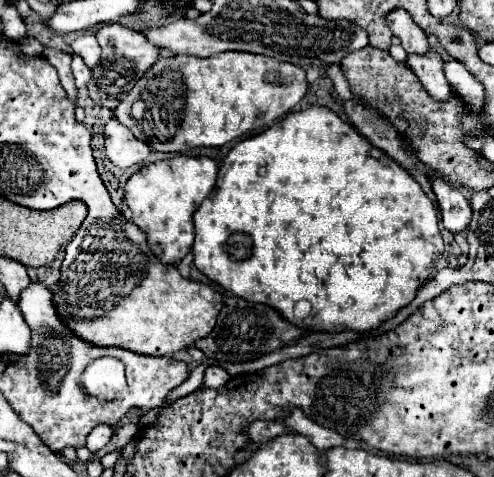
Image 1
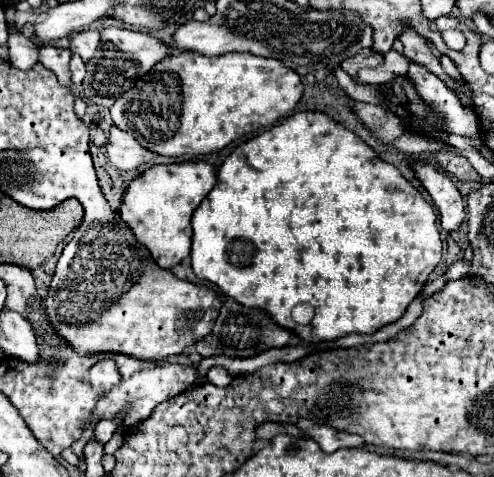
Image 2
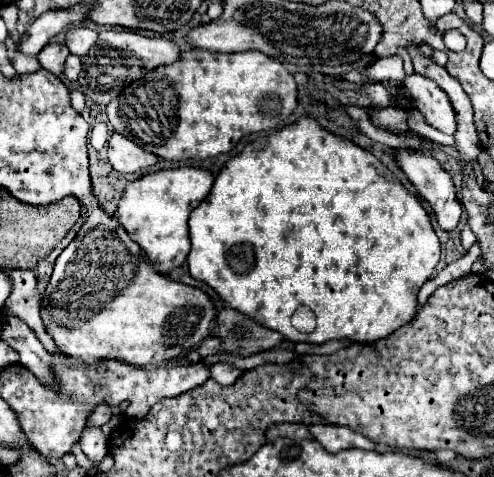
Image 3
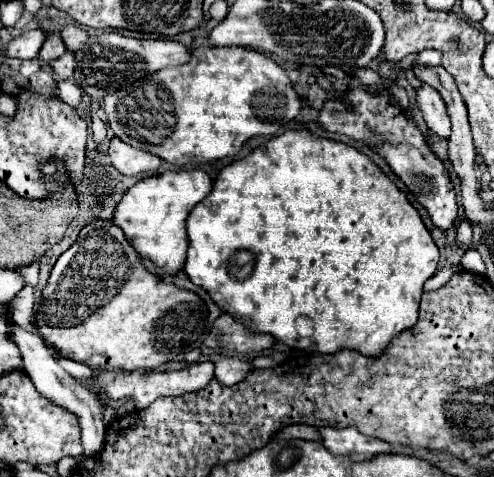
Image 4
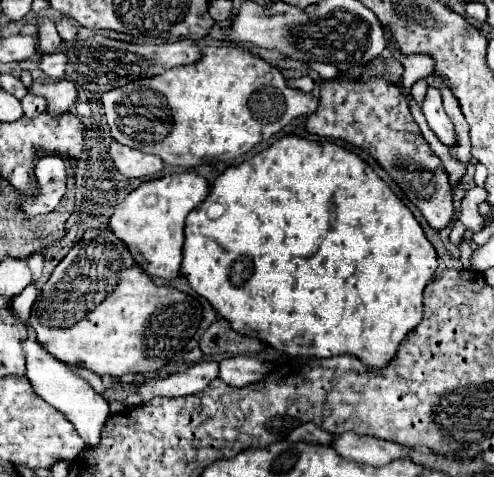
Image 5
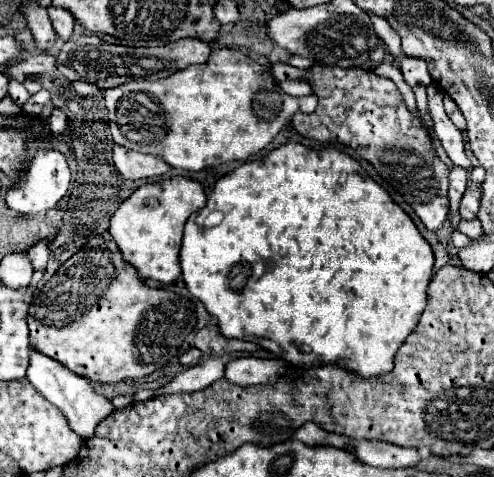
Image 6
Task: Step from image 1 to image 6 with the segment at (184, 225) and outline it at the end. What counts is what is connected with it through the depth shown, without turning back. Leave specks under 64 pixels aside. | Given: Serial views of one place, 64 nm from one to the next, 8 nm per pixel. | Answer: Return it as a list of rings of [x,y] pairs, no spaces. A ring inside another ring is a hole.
[[[174,176],[162,182],[144,184],[134,194],[124,200],[110,218],[110,234],[114,236],[124,260],[138,268],[144,280],[156,280],[162,284],[172,284],[180,272],[180,246],[182,230],[188,216],[206,204],[204,186],[198,180]]]

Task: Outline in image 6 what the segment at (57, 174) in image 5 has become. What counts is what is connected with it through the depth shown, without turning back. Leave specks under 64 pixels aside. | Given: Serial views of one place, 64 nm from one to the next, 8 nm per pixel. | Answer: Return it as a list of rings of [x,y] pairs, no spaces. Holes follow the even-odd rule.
[[[40,150],[28,164],[26,174],[20,182],[12,184],[8,192],[8,204],[12,210],[22,214],[44,214],[56,208],[60,198],[64,198],[70,184],[70,170],[66,158],[58,150]]]

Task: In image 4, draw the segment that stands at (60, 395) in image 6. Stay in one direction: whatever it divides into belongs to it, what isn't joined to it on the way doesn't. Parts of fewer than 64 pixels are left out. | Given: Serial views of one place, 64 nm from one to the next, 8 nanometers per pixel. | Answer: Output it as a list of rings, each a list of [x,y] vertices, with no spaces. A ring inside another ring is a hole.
[[[12,324],[12,334],[10,334],[12,342],[20,348],[20,354],[22,354],[22,360],[24,360],[24,372],[32,378],[34,386],[38,388],[38,392],[42,396],[46,396],[48,400],[60,404],[62,408],[74,412],[80,420],[80,428],[82,428],[82,448],[84,448],[84,454],[94,458],[102,452],[104,448],[104,436],[106,436],[106,426],[102,422],[102,400],[100,396],[92,394],[90,390],[86,390],[82,384],[78,384],[64,368],[58,366],[56,358],[50,356],[48,348],[44,346],[44,340],[40,340],[40,336],[28,332],[26,328],[18,326],[18,324]]]

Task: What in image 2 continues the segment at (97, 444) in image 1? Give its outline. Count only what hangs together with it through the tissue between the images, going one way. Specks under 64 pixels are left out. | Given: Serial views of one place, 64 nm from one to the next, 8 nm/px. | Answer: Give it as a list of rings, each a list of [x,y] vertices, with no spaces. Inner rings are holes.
[[[100,420],[94,428],[94,440],[100,444],[106,444],[118,428],[120,428],[120,422],[116,424],[114,420]]]

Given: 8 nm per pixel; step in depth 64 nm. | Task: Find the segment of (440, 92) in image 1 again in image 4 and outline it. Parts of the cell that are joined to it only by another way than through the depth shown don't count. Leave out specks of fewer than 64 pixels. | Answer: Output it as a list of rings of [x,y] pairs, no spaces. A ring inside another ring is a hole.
[[[422,84],[420,88],[416,88],[416,104],[424,114],[428,128],[440,138],[450,138],[450,132],[452,132],[450,116],[440,92],[430,84]]]

